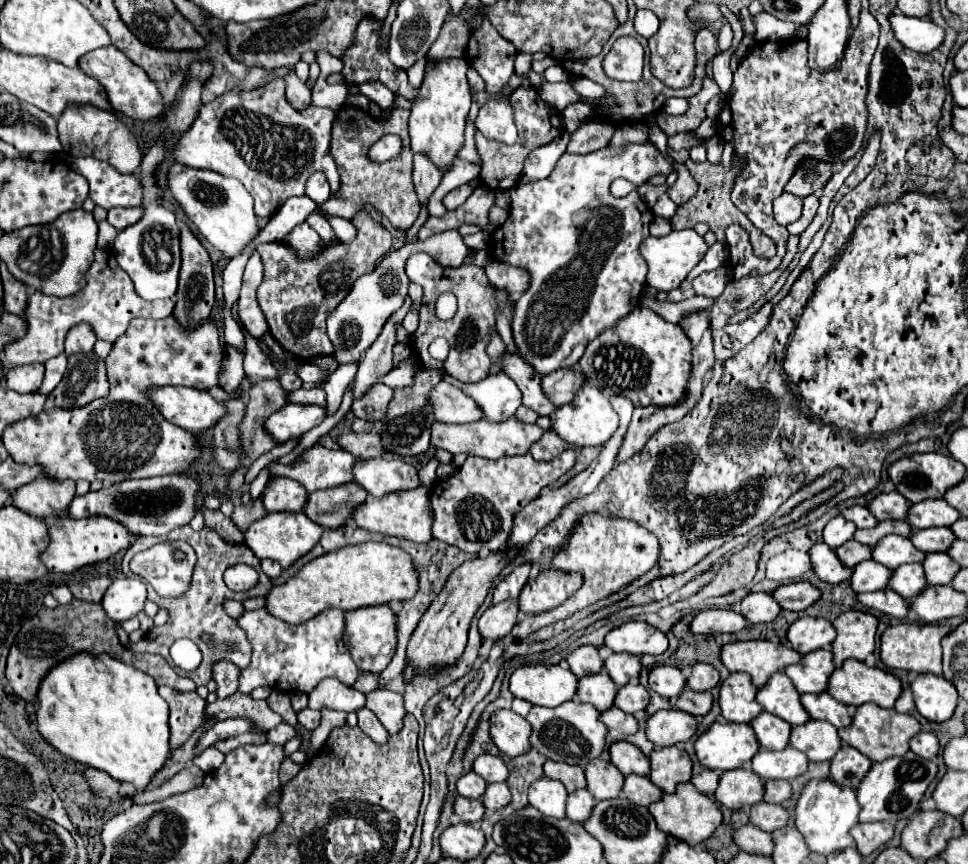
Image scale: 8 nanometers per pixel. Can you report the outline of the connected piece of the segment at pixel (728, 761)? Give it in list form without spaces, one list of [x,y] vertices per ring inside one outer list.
[[[714,722],[696,740],[696,756],[706,768],[742,768],[754,758],[758,750],[760,744],[750,724]]]

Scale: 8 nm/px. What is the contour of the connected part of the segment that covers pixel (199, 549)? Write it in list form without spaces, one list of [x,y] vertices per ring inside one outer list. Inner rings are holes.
[[[190,526],[175,528],[164,537],[138,537],[136,544],[134,544],[130,550],[126,550],[126,554],[124,554],[124,558],[122,558],[122,572],[124,572],[127,577],[134,576],[133,572],[128,568],[128,562],[130,562],[132,556],[137,552],[142,552],[142,550],[146,550],[162,541],[181,539],[186,540],[186,542],[194,548],[194,552],[196,552],[196,556],[198,556],[198,562],[196,562],[196,568],[194,568],[194,582],[192,582],[192,586],[190,586],[190,590],[188,590],[188,596],[184,596],[184,600],[160,600],[160,596],[156,596],[156,592],[154,592],[152,588],[148,588],[148,600],[152,600],[152,602],[156,602],[158,606],[162,606],[162,608],[168,610],[168,622],[166,622],[162,628],[150,630],[152,634],[144,636],[140,642],[136,642],[136,644],[128,642],[126,648],[130,648],[132,652],[156,652],[156,654],[160,654],[160,656],[170,656],[168,650],[170,650],[172,642],[176,642],[178,638],[188,638],[188,640],[192,640],[192,642],[200,648],[200,652],[202,652],[202,664],[200,664],[200,668],[198,668],[196,672],[184,672],[184,670],[180,670],[180,668],[178,668],[178,672],[180,672],[182,676],[192,678],[198,686],[204,686],[204,684],[208,684],[208,680],[210,680],[210,676],[212,676],[212,666],[214,666],[218,660],[236,660],[236,666],[238,666],[240,670],[250,664],[252,646],[248,644],[248,638],[246,638],[244,630],[238,626],[238,622],[234,622],[234,620],[224,612],[224,602],[226,602],[226,600],[244,602],[244,600],[248,600],[246,594],[252,594],[252,598],[254,598],[254,596],[266,596],[268,590],[272,588],[272,580],[268,580],[268,576],[260,570],[260,560],[256,560],[256,556],[252,556],[252,550],[250,550],[246,544],[228,544],[228,542],[224,542],[214,530],[210,530],[210,528],[202,528],[200,532],[194,532]],[[238,562],[256,568],[258,574],[260,574],[258,586],[252,588],[250,592],[244,592],[244,594],[242,594],[242,592],[232,592],[232,590],[224,584],[224,578],[222,578],[224,570],[230,568],[232,564],[238,564]],[[202,634],[212,634],[216,642],[228,642],[228,640],[230,640],[230,642],[238,642],[238,644],[240,644],[240,650],[238,650],[238,652],[216,652],[214,648],[210,648],[210,644],[206,644],[206,642],[202,640]]]

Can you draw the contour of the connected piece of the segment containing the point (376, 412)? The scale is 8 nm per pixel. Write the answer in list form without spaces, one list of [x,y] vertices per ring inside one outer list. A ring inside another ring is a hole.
[[[374,384],[360,400],[354,400],[352,412],[368,422],[378,422],[386,416],[388,404],[394,398],[394,390],[386,384]]]

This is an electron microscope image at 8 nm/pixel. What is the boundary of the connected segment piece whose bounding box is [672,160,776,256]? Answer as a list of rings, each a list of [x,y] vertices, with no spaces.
[[[688,160],[684,166],[690,170],[690,174],[694,176],[694,180],[698,182],[698,192],[696,192],[696,196],[694,196],[690,202],[686,202],[684,206],[678,206],[676,214],[672,216],[672,230],[694,228],[694,224],[706,222],[706,224],[710,224],[710,230],[712,230],[712,232],[718,236],[718,240],[722,242],[722,240],[724,240],[724,230],[726,230],[730,224],[736,222],[736,224],[748,228],[748,232],[752,232],[752,246],[756,248],[756,254],[758,254],[758,256],[772,256],[772,254],[776,252],[772,240],[770,240],[768,236],[760,236],[760,234],[756,232],[756,228],[752,228],[752,224],[748,224],[748,218],[746,218],[742,212],[738,212],[738,208],[736,208],[736,206],[732,204],[732,200],[730,200],[732,180],[736,178],[736,172],[740,170],[736,162],[734,162],[734,166],[732,166],[732,170],[724,170],[720,164],[718,164],[718,166],[712,166],[712,164],[706,164],[706,162],[698,164],[698,162],[694,162],[694,160]]]

